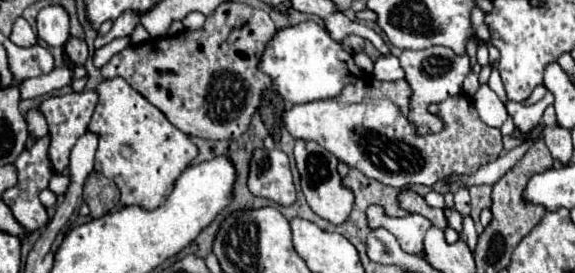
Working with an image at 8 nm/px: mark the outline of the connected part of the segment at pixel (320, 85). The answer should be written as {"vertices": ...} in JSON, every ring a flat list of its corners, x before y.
{"vertices":[[312,21,280,29,268,43,260,69,272,77,276,91,292,105,334,99,348,83,354,83,362,77,362,69,356,67,354,57,346,53,340,43,336,43,318,23]]}

